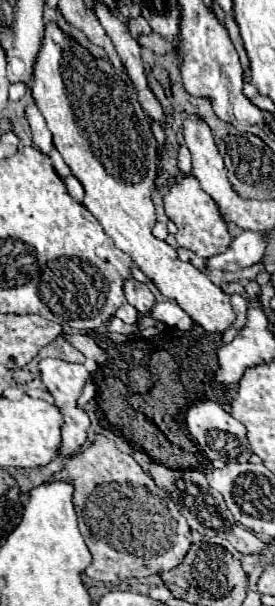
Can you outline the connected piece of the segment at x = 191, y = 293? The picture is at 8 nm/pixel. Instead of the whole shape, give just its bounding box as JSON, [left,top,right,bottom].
[33,24,235,334]

